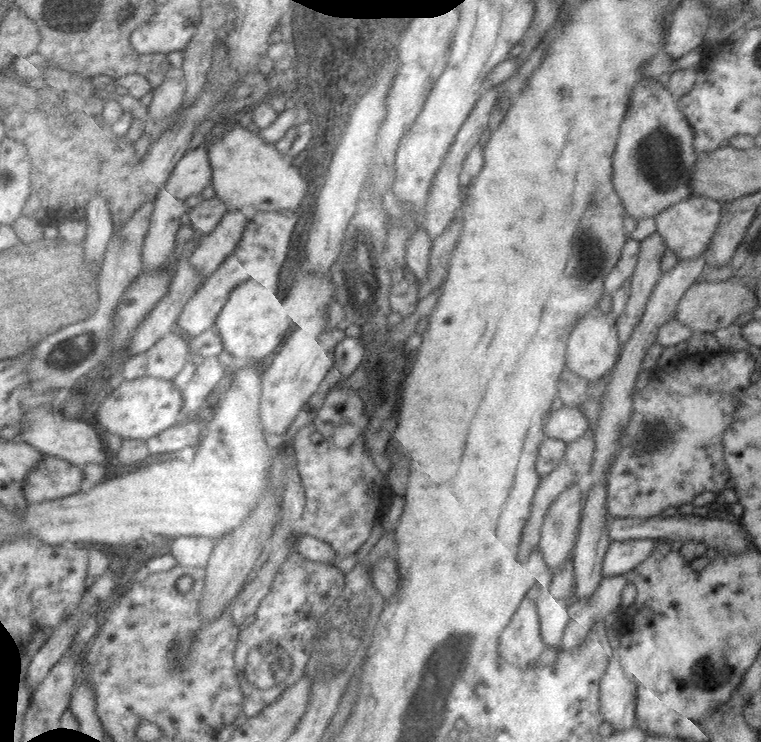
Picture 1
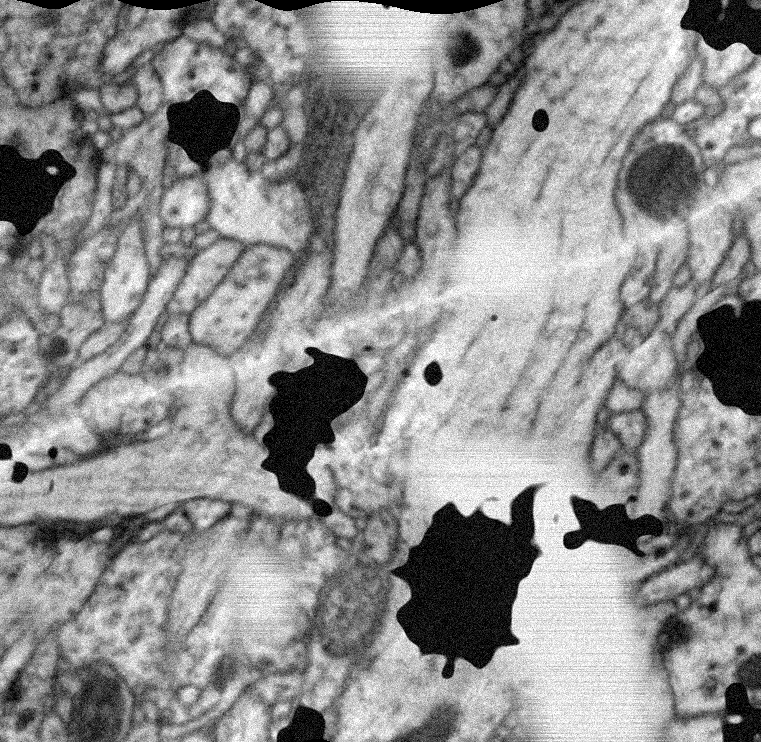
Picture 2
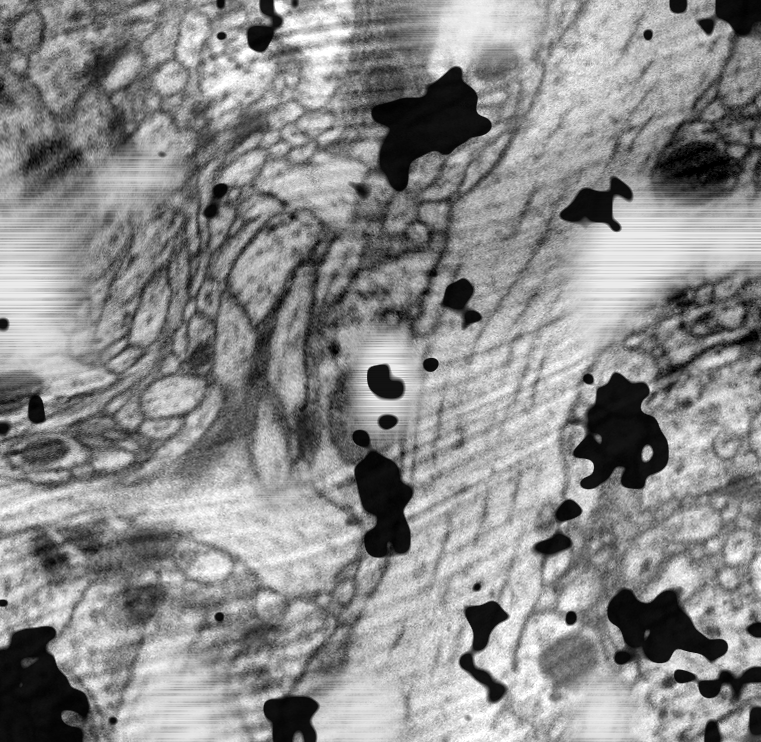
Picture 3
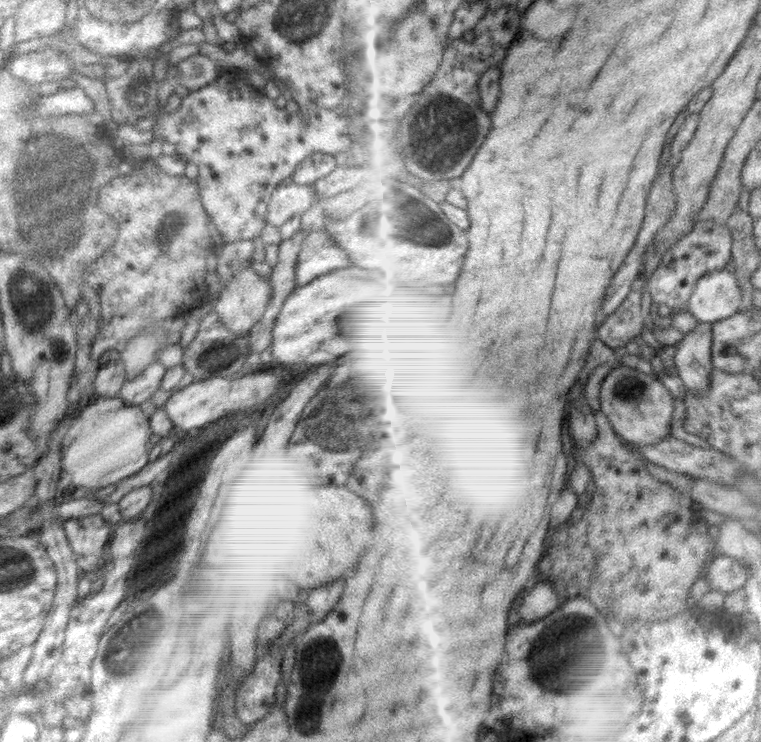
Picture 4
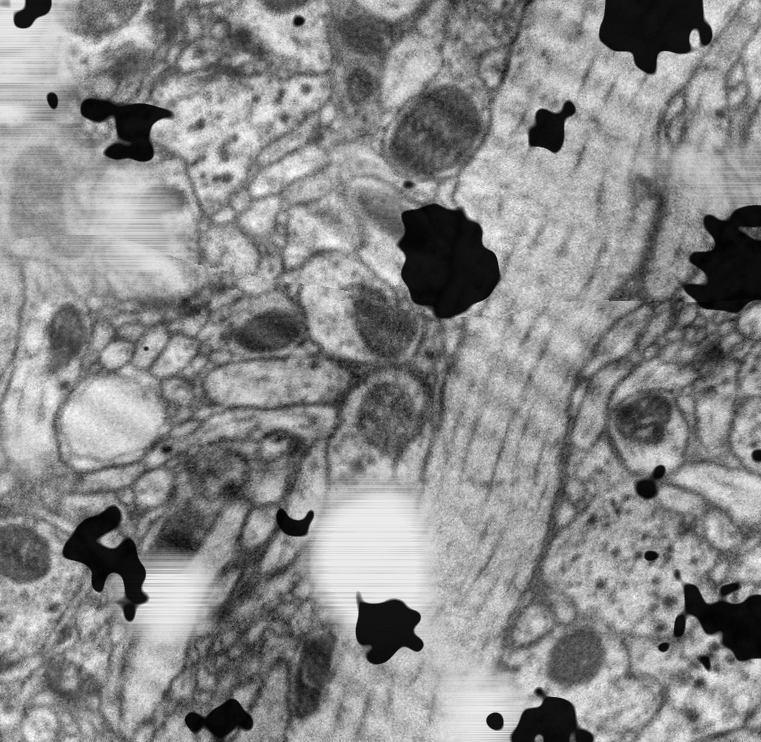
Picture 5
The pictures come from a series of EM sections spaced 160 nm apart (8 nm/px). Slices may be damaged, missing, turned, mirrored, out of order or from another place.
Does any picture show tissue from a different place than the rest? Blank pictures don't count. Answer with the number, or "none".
none

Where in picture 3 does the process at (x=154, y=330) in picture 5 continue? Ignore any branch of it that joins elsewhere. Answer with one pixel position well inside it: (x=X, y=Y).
(x=147, y=326)

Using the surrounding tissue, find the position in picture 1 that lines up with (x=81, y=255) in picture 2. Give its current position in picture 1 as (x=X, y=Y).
(x=116, y=243)

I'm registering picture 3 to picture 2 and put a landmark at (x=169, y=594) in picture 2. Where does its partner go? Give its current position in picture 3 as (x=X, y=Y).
(x=146, y=641)

